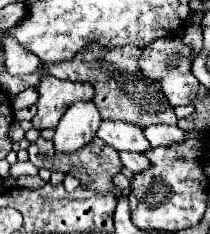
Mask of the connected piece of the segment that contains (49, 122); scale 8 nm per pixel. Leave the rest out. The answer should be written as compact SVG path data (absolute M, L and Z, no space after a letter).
M42 77L38 91L38 113L32 119L32 125L36 129L48 129L56 127L64 111L76 103L76 101L90 101L94 97L94 87L90 83L72 83L72 81L60 81L56 77Z

